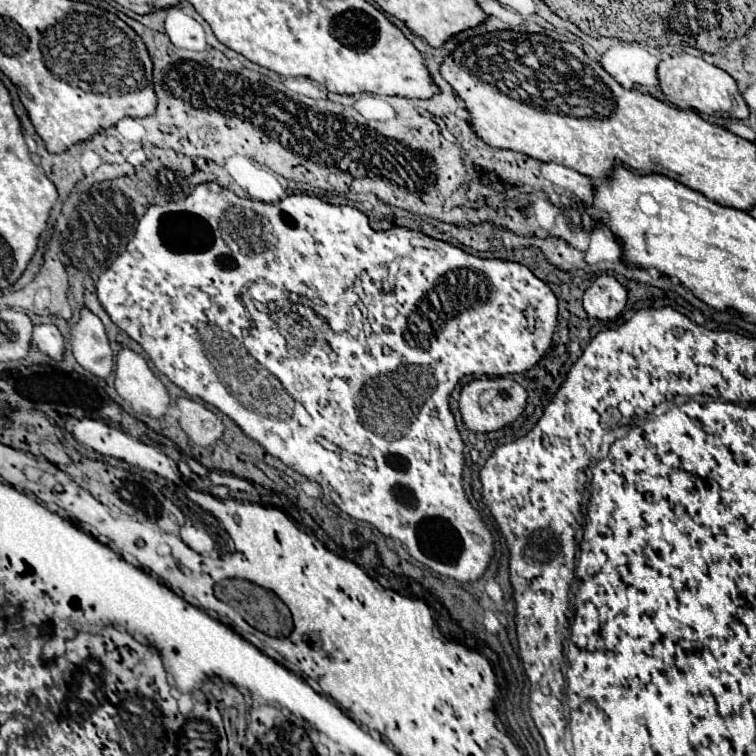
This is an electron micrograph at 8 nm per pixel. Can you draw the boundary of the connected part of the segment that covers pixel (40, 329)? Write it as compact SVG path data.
M39 324L39 326L35 326L35 330L33 330L33 344L43 354L47 354L51 360L55 360L55 362L63 360L65 338L63 338L63 334L59 332L57 326L53 326L53 324Z

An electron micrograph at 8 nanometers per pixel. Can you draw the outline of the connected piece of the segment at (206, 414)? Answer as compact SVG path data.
M179 398L177 408L181 412L179 424L181 424L183 432L195 444L211 446L223 436L223 432L225 432L223 422L205 404L189 400L189 398Z

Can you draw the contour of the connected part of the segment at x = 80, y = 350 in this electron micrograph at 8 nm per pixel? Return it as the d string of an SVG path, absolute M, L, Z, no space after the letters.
M87 308L81 310L79 322L71 326L75 360L97 378L107 378L113 370L113 350L107 342L103 322Z

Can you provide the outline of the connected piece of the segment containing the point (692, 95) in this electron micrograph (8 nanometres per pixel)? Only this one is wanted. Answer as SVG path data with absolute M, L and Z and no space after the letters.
M679 54L679 56L665 56L657 66L659 76L659 88L665 94L665 100L679 108L691 108L701 114L711 114L719 118L735 118L743 120L749 116L749 108L737 88L737 82L721 68L705 62L703 58L691 56L691 54Z

